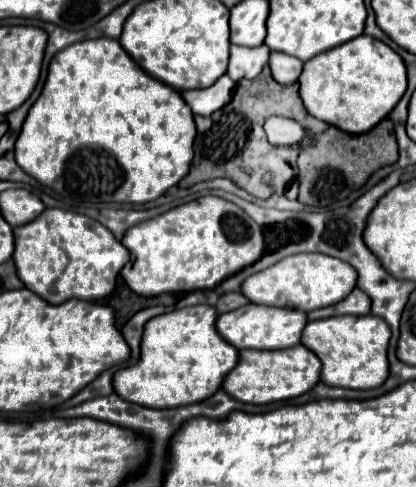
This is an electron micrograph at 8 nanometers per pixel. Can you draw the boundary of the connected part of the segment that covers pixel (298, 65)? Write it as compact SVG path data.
M271 52L269 54L269 68L273 78L279 84L291 84L297 82L301 70L303 70L303 62L297 60L295 56L283 54L283 52Z

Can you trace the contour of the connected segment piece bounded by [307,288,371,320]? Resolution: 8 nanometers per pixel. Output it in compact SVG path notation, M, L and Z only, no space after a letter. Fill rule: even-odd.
M355 288L347 298L343 298L335 306L327 306L327 308L309 312L307 314L307 320L331 318L331 316L339 316L339 314L357 314L359 316L359 314L369 314L369 310L371 310L369 296L365 296L365 292L361 292L359 288Z

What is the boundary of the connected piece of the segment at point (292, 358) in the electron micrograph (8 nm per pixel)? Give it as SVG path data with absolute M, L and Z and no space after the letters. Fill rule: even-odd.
M303 344L287 350L241 350L237 366L225 376L223 388L229 396L249 404L269 404L305 394L319 382L321 362Z

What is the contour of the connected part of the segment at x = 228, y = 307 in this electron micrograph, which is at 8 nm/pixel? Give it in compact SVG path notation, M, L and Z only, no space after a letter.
M227 292L227 294L219 296L219 300L215 304L215 310L217 310L217 314L223 314L223 312L231 312L239 306L245 306L247 302L249 300L241 292Z

